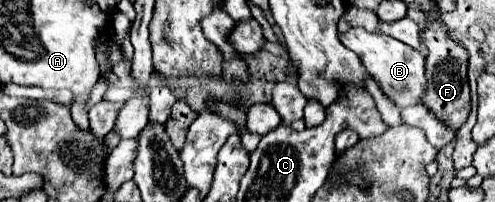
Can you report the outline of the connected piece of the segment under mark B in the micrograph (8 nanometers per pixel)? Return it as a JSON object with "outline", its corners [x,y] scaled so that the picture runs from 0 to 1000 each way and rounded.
{"outline":[[[727,129],[707,139],[703,158],[687,168],[687,208],[731,287],[739,356],[747,376],[764,386],[764,416],[772,426],[772,446],[788,475],[788,495],[800,525],[820,535],[820,525],[832,525],[836,505],[853,495],[857,426],[861,426],[861,406],[857,406],[857,277],[844,248],[796,198],[792,178],[780,178],[768,158],[739,158]]]}

